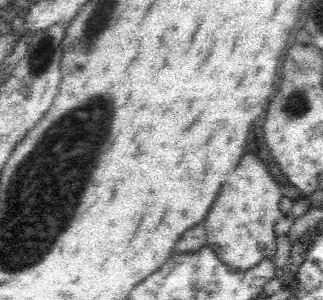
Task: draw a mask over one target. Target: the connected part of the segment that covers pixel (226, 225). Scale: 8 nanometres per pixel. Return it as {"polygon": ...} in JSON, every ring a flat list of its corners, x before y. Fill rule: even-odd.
{"polygon":[[246,152,238,166,222,176,216,190,216,202,204,218,207,245,234,271,245,271,264,257,272,259,277,245,272,227,282,215,279,206,283,196,281,186,274,182,266,164,252,152]]}

